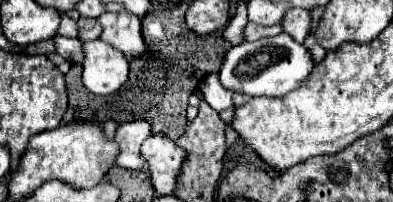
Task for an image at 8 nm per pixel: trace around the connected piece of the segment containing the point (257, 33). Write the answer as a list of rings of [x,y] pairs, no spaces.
[[[249,22],[247,28],[245,28],[245,40],[253,42],[253,40],[259,40],[259,38],[265,38],[265,36],[275,36],[275,34],[281,34],[281,32],[283,32],[281,24],[275,24],[271,28],[261,28],[261,26]]]

